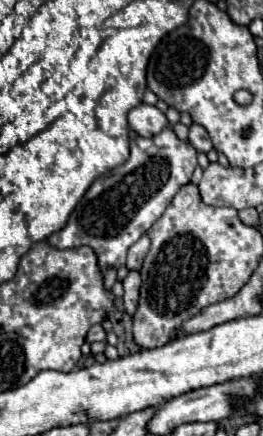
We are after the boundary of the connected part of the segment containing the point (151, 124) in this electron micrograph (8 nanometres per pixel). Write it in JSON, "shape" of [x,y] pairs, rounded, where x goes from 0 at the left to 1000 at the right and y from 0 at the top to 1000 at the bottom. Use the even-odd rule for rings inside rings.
{"shape":[[[529,239],[521,248],[506,248],[490,257],[490,289],[529,307],[529,312],[589,312],[605,307],[620,294],[643,289],[635,266],[574,239]]]}

